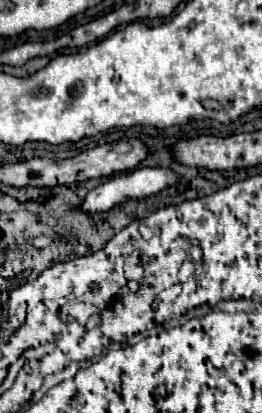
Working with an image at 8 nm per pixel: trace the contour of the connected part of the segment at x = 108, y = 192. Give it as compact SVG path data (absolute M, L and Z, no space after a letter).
M138 168L130 174L110 178L98 188L90 190L82 208L90 214L106 212L126 198L146 198L162 188L178 182L178 176L164 168Z

